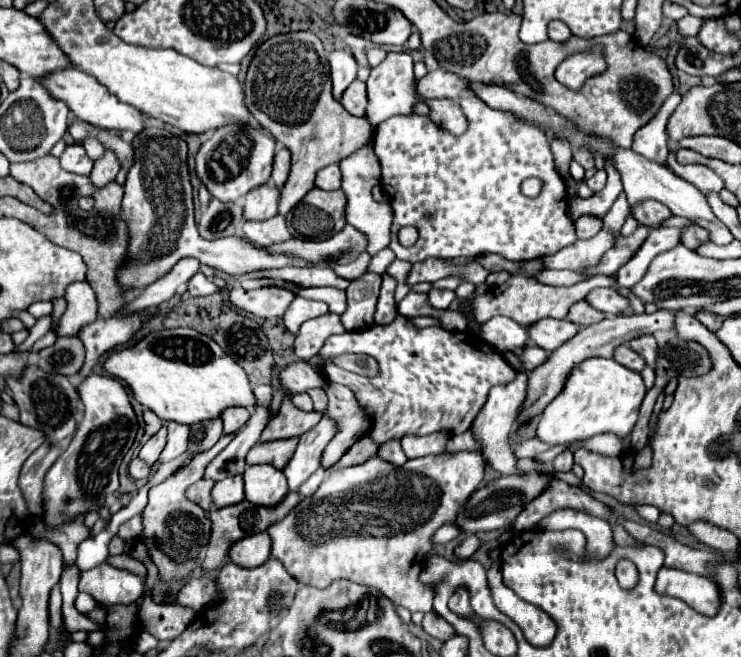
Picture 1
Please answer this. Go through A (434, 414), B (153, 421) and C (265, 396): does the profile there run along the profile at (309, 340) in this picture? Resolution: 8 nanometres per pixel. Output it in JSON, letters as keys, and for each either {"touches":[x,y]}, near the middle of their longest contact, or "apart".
{"A":{"touches":[328,337]},"B":"apart","C":"apart"}

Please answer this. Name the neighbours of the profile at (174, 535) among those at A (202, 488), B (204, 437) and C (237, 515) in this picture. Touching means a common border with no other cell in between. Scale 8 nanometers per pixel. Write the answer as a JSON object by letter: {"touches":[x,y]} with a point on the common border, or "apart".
{"A":{"touches":[191,500]},"B":{"touches":[211,448]},"C":{"touches":[207,540]}}

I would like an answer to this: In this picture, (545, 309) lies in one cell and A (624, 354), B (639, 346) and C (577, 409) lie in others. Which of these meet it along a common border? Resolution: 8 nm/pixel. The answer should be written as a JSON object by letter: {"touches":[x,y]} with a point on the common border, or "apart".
{"A":"apart","B":"apart","C":"apart"}

